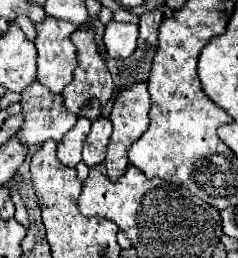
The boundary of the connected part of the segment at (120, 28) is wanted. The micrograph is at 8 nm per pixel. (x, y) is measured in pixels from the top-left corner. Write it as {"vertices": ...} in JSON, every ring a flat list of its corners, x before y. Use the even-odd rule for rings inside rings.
{"vertices":[[110,21,104,31,104,45,110,59,126,59,134,53,138,39,138,25]]}

